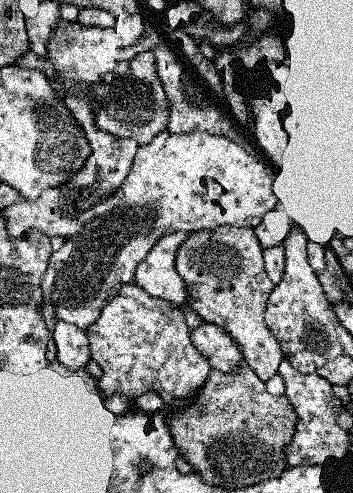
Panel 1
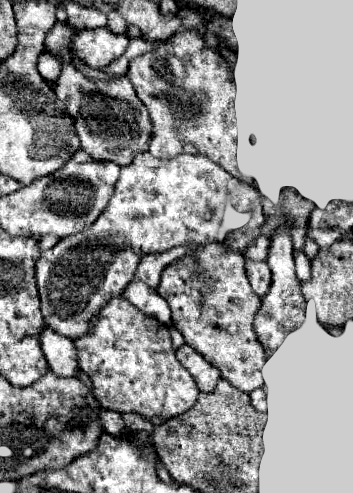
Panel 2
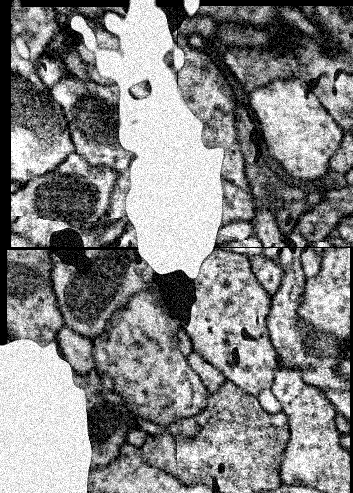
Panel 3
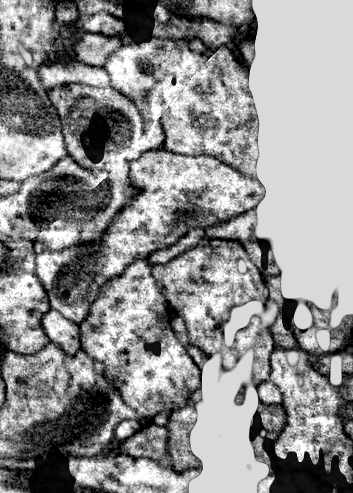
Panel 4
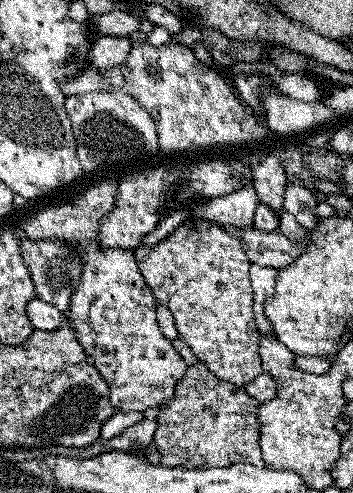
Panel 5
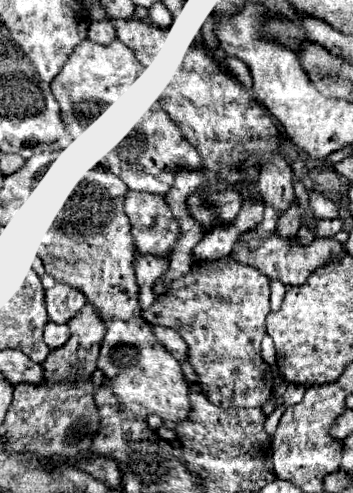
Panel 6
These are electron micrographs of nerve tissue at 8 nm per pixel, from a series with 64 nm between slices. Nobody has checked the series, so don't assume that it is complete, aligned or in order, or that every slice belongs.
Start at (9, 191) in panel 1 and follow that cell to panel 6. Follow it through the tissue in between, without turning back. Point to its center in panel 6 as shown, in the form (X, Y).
(11, 165)

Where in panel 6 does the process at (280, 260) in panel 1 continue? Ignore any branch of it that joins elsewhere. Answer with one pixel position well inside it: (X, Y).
(285, 260)

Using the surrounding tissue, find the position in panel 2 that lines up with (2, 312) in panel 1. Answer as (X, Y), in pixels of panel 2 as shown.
(0, 303)

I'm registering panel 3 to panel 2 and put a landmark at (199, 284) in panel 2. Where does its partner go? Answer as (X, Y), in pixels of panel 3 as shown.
(209, 288)

